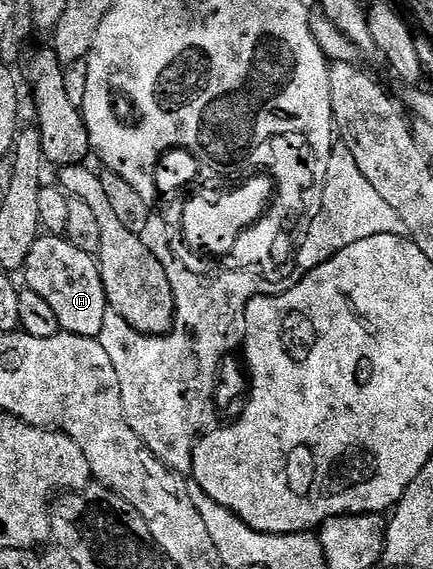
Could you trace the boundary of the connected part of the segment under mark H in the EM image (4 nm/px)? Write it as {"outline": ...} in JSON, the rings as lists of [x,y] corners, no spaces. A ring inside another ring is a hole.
{"outline":[[[44,234],[35,240],[33,249],[29,249],[21,275],[27,278],[26,290],[37,293],[37,297],[41,297],[49,309],[53,309],[60,332],[98,339],[109,308],[96,256],[77,249],[77,245],[65,237]]]}

